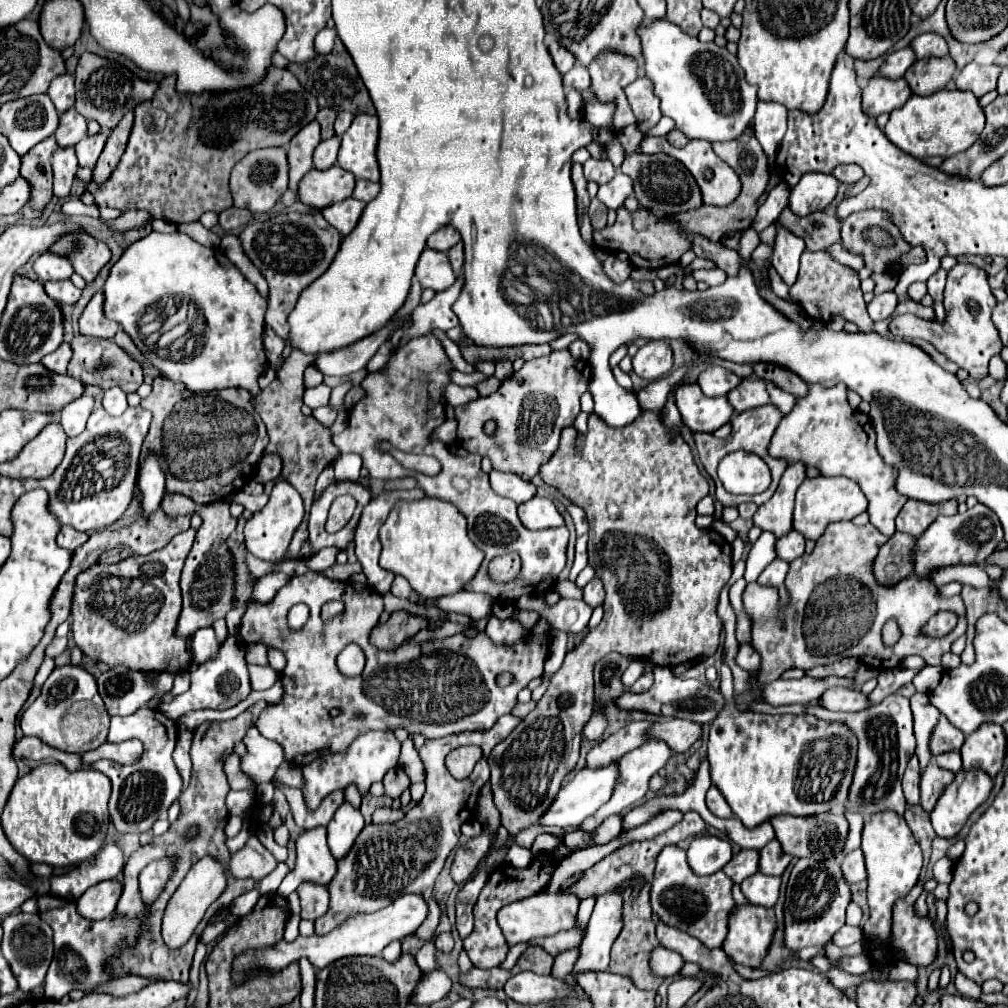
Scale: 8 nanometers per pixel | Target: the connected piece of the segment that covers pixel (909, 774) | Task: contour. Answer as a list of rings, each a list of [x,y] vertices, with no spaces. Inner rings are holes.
[[[913,755],[909,759],[909,765],[907,765],[907,771],[905,771],[905,777],[903,777],[903,793],[905,793],[905,799],[907,803],[919,803],[919,759],[917,755]]]

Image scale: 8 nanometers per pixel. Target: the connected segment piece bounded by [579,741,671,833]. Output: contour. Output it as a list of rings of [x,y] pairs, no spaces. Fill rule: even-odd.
[[[647,741],[647,743],[643,743],[641,747],[629,751],[627,755],[623,755],[623,757],[617,761],[619,779],[617,779],[617,783],[615,783],[615,789],[613,789],[611,799],[609,799],[593,817],[585,819],[585,821],[579,825],[579,831],[585,831],[585,833],[587,833],[587,831],[595,831],[595,829],[603,823],[605,817],[609,817],[609,815],[619,815],[619,813],[623,813],[623,809],[629,809],[629,807],[633,807],[637,801],[641,801],[643,795],[647,793],[649,779],[651,779],[661,767],[665,767],[665,763],[667,763],[669,757],[671,757],[671,751],[669,751],[669,747],[667,747],[665,743],[661,743],[661,741]]]

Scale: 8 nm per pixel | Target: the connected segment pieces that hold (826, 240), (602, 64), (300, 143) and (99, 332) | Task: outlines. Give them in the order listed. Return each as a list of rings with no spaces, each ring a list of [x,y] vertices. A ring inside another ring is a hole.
[[[785,207],[783,213],[779,215],[779,219],[763,231],[763,239],[761,241],[767,243],[769,247],[773,247],[777,231],[781,227],[791,231],[793,235],[801,237],[809,251],[823,251],[825,247],[829,247],[831,243],[841,239],[839,237],[841,223],[833,213],[815,211],[813,215],[799,217],[799,215],[793,215],[793,211],[789,207]]]
[[[605,49],[587,65],[591,75],[591,87],[597,91],[597,101],[615,101],[617,113],[613,121],[613,129],[619,131],[631,123],[635,123],[635,115],[625,97],[625,87],[637,79],[637,59],[631,55],[623,55],[619,51]]]
[[[313,121],[309,127],[303,127],[289,143],[287,159],[289,159],[289,187],[297,189],[301,177],[313,169],[313,151],[319,145],[319,123]]]
[[[99,291],[99,293],[95,293],[93,299],[87,303],[83,315],[79,317],[81,335],[111,339],[111,337],[117,333],[119,325],[105,317],[105,313],[103,313],[103,301],[105,301],[105,295],[103,295],[103,291]]]

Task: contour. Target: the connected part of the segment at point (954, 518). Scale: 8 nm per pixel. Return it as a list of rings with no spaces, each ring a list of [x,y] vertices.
[[[977,503],[973,509],[957,515],[939,515],[921,535],[915,537],[913,545],[913,575],[931,579],[931,573],[949,565],[983,565],[989,555],[997,549],[999,541],[1003,541],[1003,529],[997,515]]]

